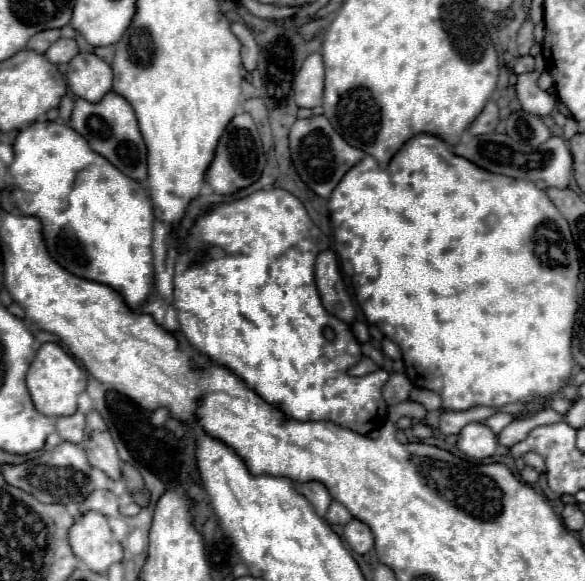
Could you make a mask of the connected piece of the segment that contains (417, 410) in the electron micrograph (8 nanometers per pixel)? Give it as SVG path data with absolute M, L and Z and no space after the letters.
M402 401L398 405L388 407L388 419L390 421L396 421L400 417L410 417L414 421L424 421L426 409L422 405L418 405L418 403L412 403L412 401Z

